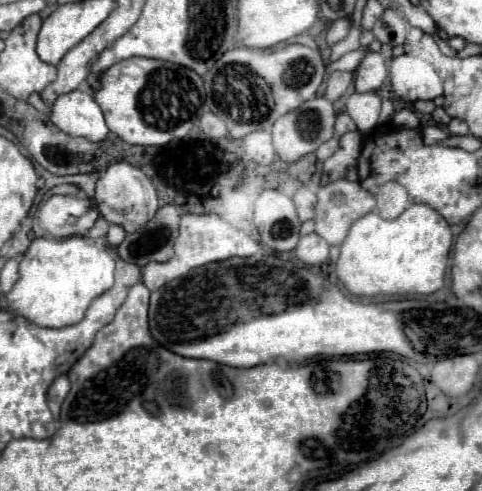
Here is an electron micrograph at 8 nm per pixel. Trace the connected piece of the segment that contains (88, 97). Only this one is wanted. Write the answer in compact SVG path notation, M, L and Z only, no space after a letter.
M77 89L59 97L49 113L49 119L61 131L75 137L85 137L93 143L99 143L109 135L103 111L93 93L87 89Z

